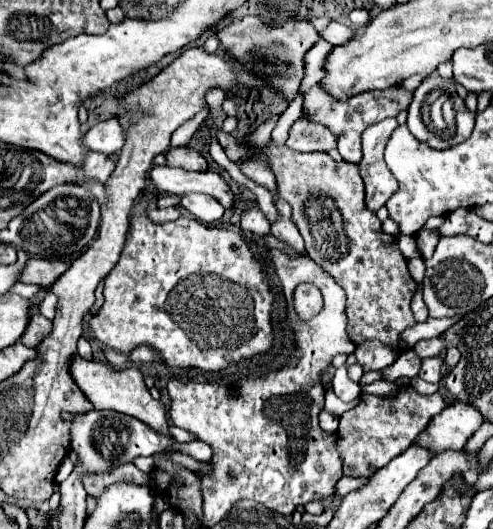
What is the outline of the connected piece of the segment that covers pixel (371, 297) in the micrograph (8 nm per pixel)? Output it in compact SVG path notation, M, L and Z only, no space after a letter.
M210 89L206 93L206 103L212 107L208 115L208 123L214 125L214 133L218 137L218 143L226 151L228 159L234 163L244 163L248 159L260 159L270 165L276 185L278 185L278 199L284 199L292 207L292 221L296 223L300 235L306 241L306 251L310 259L322 267L326 273L334 277L334 281L346 291L348 303L346 303L346 313L348 313L348 335L350 339L358 345L364 339L378 339L394 349L404 347L400 341L400 333L406 327L412 327L416 321L410 311L410 301L416 291L416 281L412 279L408 271L408 261L398 249L398 241L392 235L386 235L382 231L382 221L376 217L376 213L370 213L364 203L364 181L358 173L358 165L348 163L348 161L334 161L328 153L298 153L288 149L286 145L276 145L270 141L264 151L254 151L248 141L236 141L230 133L222 133L222 121L226 119L222 113L222 103L226 99L226 93L222 89Z

